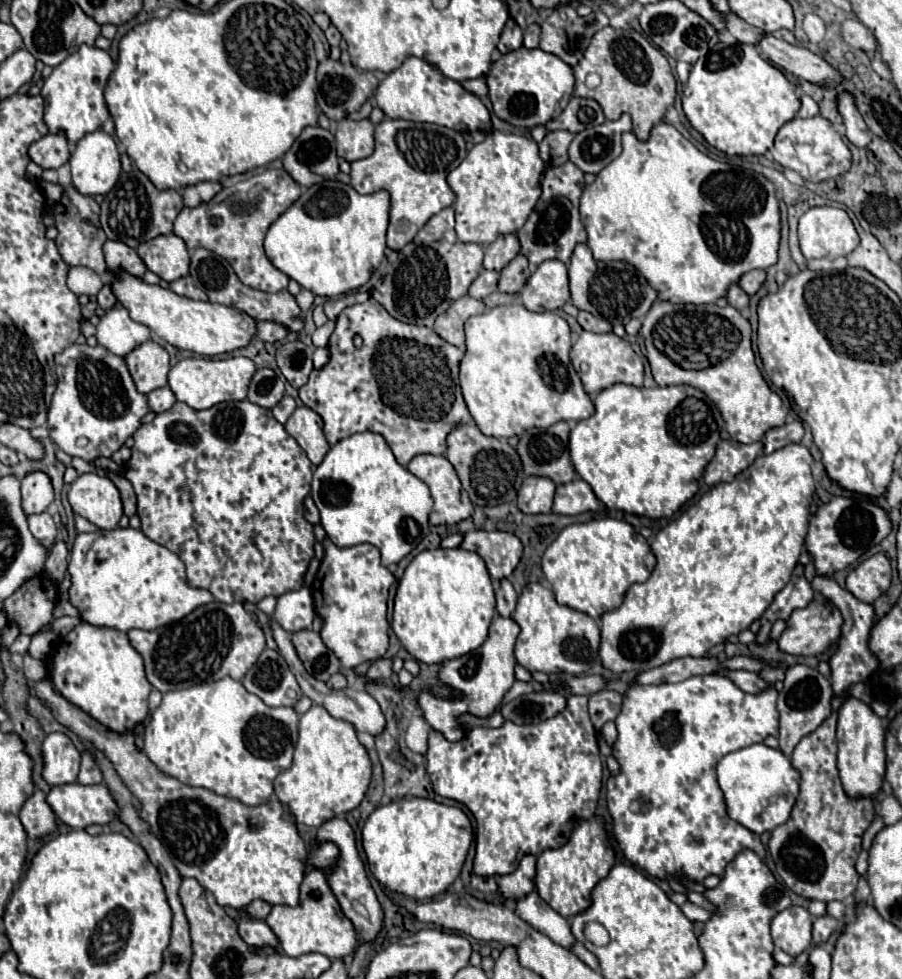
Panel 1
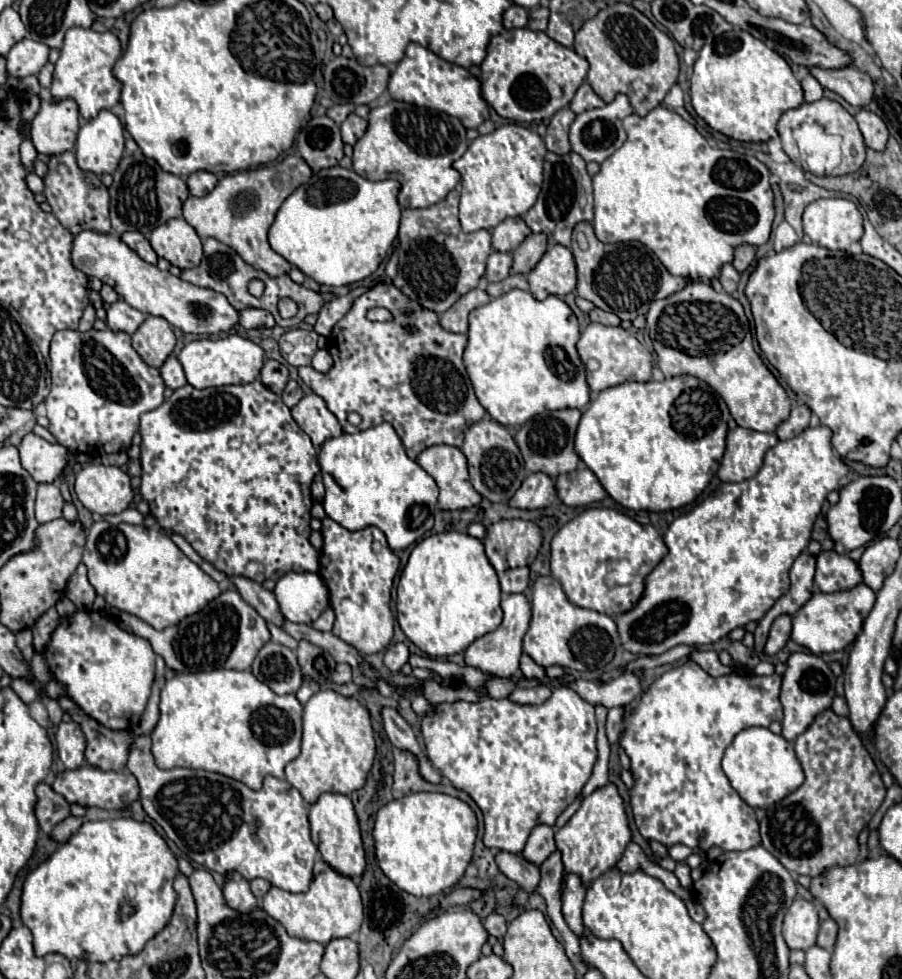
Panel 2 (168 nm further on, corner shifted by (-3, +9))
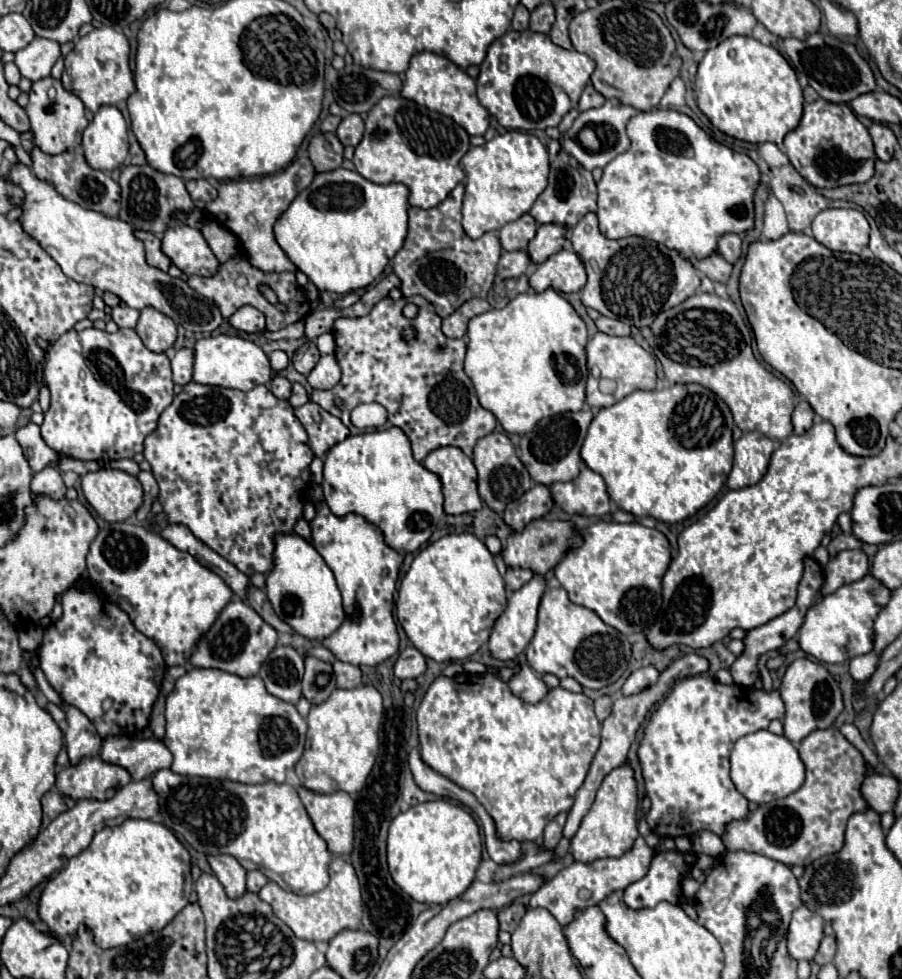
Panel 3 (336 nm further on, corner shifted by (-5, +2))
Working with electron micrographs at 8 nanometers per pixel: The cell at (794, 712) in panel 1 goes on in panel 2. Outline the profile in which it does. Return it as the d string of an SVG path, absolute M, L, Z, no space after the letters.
M794 652L788 658L786 672L782 676L782 690L780 690L780 702L784 706L782 736L788 742L796 740L796 736L806 732L806 728L814 722L814 718L832 706L832 700L836 696L834 684L836 684L836 678L820 656L810 652Z

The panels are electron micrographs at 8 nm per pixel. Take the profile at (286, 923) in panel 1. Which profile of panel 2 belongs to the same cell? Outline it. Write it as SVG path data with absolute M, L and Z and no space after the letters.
M324 860L316 862L314 880L308 892L292 894L272 886L270 892L266 892L264 896L264 910L274 920L278 920L288 930L290 936L302 940L314 940L320 944L328 944L334 938L346 938L358 932L362 924L362 900L358 886L350 876L334 872L334 868L330 868Z

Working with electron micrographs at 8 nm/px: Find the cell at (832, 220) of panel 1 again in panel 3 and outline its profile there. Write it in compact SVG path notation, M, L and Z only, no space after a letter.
M824 209L812 221L818 243L832 251L860 253L868 245L868 221L858 209Z

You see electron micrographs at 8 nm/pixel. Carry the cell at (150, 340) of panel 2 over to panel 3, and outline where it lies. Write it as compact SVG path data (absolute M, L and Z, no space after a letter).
M146 307L144 311L140 311L136 333L146 349L154 353L164 353L176 341L176 323L160 311Z

